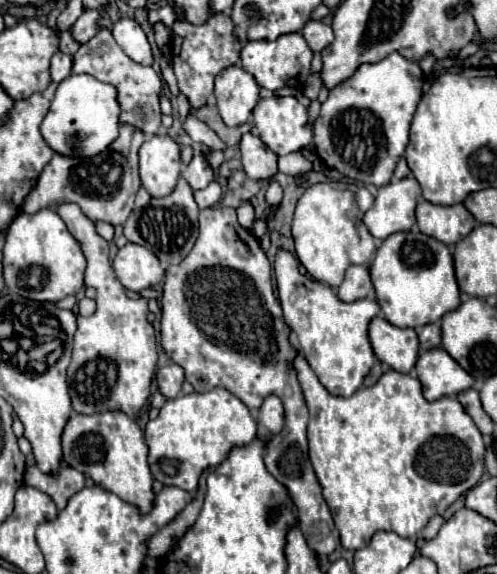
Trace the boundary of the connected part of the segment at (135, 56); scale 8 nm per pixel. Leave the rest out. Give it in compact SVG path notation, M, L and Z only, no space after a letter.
M120 19L112 25L112 35L120 49L140 65L152 65L150 43L134 19Z

